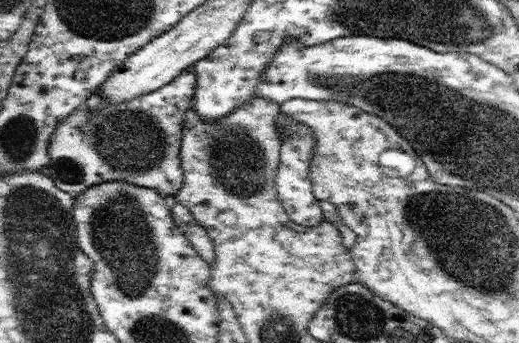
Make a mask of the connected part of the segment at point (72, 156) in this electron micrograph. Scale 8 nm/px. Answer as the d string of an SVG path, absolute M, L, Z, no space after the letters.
M184 70L160 90L134 100L120 104L102 100L102 108L96 108L92 102L76 108L50 136L50 162L44 172L54 180L58 190L74 198L82 196L90 186L100 186L100 182L108 180L150 188L162 196L176 196L184 182L180 168L182 122L184 114L192 108L194 90L196 76Z

